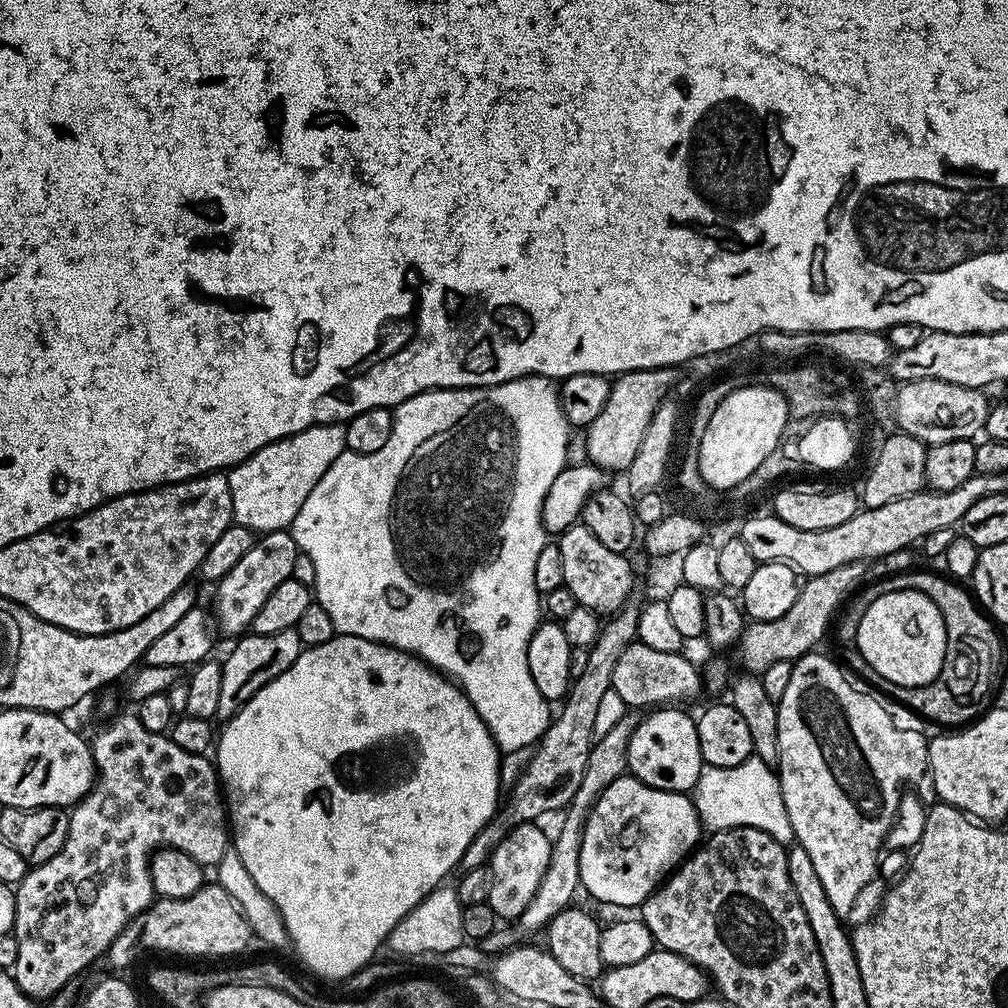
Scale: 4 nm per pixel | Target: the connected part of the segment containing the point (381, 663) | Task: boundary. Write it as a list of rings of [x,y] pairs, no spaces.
[[[337,634],[333,636],[330,642],[322,642],[322,646],[304,648],[300,657],[286,671],[278,674],[278,678],[274,678],[274,682],[262,686],[262,690],[258,690],[258,694],[254,694],[254,698],[250,698],[250,702],[246,702],[246,706],[242,706],[242,710],[238,710],[238,714],[231,716],[223,727],[224,729],[221,732],[219,729],[214,740],[214,753],[216,752],[214,763],[218,779],[222,785],[223,795],[226,797],[226,815],[230,821],[231,831],[234,833],[234,851],[242,858],[246,870],[250,870],[250,878],[254,878],[254,882],[258,882],[258,890],[262,890],[262,894],[266,894],[266,898],[270,898],[270,902],[274,902],[274,906],[282,914],[291,947],[293,949],[296,947],[301,962],[310,971],[317,972],[318,975],[325,976],[328,980],[344,980],[347,976],[354,975],[359,968],[366,967],[375,958],[380,944],[382,948],[382,945],[387,941],[388,935],[394,930],[394,926],[398,926],[400,919],[406,914],[410,914],[410,910],[414,910],[414,906],[418,906],[433,890],[441,887],[447,881],[444,879],[449,879],[453,875],[453,868],[465,854],[466,848],[470,846],[478,832],[486,826],[488,820],[495,816],[498,811],[498,801],[496,802],[496,799],[500,796],[500,788],[502,789],[500,779],[502,753],[497,748],[496,741],[488,733],[488,727],[482,722],[482,718],[472,707],[468,697],[460,691],[459,687],[449,677],[442,672],[437,672],[429,664],[419,660],[418,657],[412,656],[408,652],[400,652],[397,648],[390,648],[387,644],[379,644],[373,640],[358,638],[357,636]]]

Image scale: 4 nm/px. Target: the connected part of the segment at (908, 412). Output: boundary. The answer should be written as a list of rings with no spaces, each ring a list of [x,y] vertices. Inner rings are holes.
[[[909,380],[896,390],[895,427],[918,438],[925,446],[972,440],[983,433],[988,417],[990,400],[984,395],[981,389],[954,386],[941,380]]]

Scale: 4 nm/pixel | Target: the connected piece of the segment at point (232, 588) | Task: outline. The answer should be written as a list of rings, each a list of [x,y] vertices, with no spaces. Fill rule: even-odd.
[[[287,529],[261,535],[255,546],[250,548],[249,553],[234,566],[234,569],[230,570],[230,573],[226,574],[223,579],[217,581],[214,600],[215,627],[219,631],[221,628],[226,635],[232,636],[231,638],[245,635],[252,627],[254,614],[258,614],[258,610],[273,593],[274,588],[291,577],[294,558],[298,552],[299,548],[293,540],[292,533]]]

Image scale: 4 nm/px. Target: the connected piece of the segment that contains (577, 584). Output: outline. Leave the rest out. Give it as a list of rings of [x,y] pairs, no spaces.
[[[577,522],[559,533],[558,543],[562,550],[564,587],[574,594],[577,605],[597,614],[617,612],[634,588],[633,561],[625,553],[606,550],[606,546],[602,546],[602,542],[590,534],[583,522]]]

